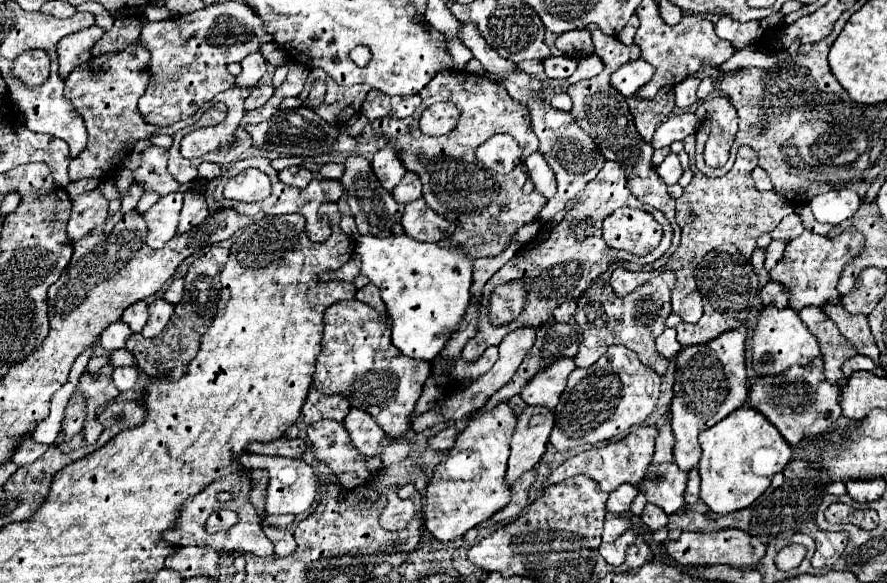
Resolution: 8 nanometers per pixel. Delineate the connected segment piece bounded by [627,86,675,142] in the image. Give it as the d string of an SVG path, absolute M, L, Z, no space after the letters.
M665 86L651 100L643 100L643 98L631 96L627 104L629 104L629 110L633 114L637 132L641 134L641 138L645 142L651 142L657 126L663 120L667 120L673 108L675 108L674 91L672 87Z

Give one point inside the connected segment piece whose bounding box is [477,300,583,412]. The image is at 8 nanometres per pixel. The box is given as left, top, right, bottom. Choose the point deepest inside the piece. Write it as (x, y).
(559, 337)

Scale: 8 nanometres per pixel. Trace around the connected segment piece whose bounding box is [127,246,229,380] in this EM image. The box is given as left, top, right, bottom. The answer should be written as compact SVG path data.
M213 246L207 254L197 258L187 274L183 276L185 280L185 292L181 302L175 306L175 312L171 316L171 322L167 324L167 330L159 338L143 338L141 332L135 332L127 340L127 350L137 358L137 368L143 370L149 376L173 376L175 380L185 374L185 366L193 360L199 348L199 338L203 330L211 324L211 318L215 316L217 310L217 300L221 294L221 282L219 274L227 262L229 250Z

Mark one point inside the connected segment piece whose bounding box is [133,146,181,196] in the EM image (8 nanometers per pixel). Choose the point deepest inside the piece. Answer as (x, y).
(152, 174)

